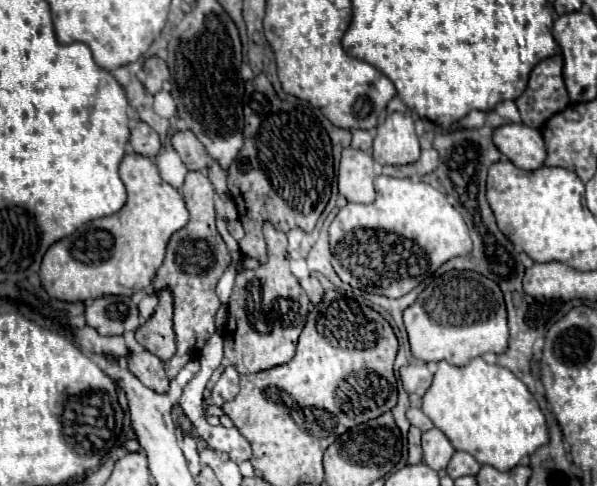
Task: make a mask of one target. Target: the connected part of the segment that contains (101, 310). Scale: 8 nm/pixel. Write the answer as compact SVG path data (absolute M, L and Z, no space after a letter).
M114 295L94 299L86 307L86 323L90 327L94 327L100 335L124 335L126 331L136 331L142 325L138 307L132 303L132 299L130 297L114 297Z

